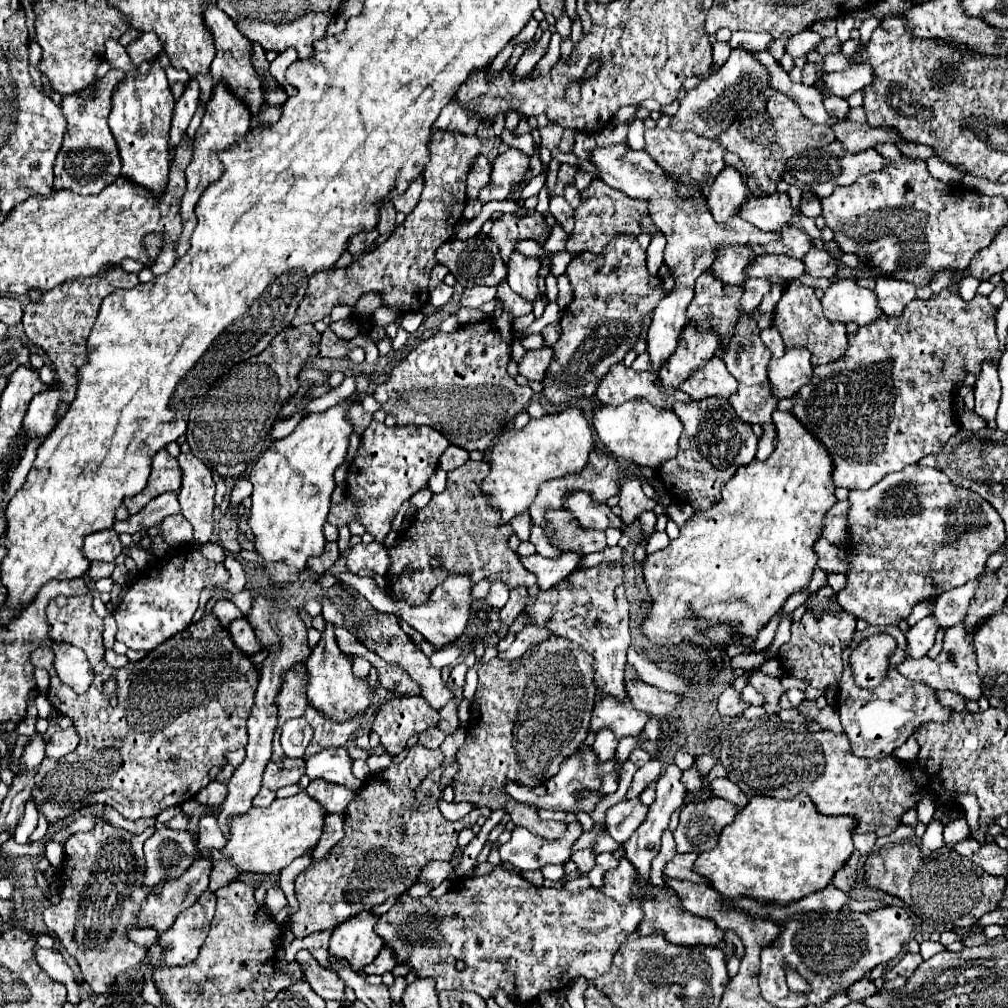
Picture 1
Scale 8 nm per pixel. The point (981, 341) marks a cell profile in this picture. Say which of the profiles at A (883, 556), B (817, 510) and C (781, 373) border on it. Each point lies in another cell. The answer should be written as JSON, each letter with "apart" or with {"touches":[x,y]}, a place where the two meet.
{"A":{"touches":[884,476]},"B":{"touches":[821,442]},"C":{"touches":[809,381]}}

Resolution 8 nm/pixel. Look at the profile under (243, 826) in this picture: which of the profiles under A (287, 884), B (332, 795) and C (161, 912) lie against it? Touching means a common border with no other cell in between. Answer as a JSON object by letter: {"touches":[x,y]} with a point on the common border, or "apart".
{"A":{"touches":[295,859]},"B":{"touches":[317,801]},"C":{"touches":[210,874]}}

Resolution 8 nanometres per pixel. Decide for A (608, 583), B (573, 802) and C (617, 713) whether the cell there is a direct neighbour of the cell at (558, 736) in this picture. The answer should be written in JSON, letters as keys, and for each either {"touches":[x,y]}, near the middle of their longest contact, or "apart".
{"A":{"touches":[592,664]},"B":{"touches":[540,782]},"C":{"touches":[591,716]}}

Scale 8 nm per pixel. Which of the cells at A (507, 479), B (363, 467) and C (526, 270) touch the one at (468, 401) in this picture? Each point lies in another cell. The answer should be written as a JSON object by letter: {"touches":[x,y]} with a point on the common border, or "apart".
{"A":{"touches":[496,436]},"B":{"touches":[429,426]},"C":{"touches":[516,292]}}

